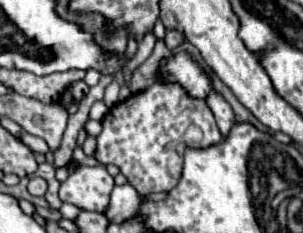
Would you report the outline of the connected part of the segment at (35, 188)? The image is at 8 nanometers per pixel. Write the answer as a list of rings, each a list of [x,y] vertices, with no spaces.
[[[32,177],[30,183],[28,183],[28,193],[36,195],[36,197],[44,197],[44,193],[46,193],[46,181],[40,179],[40,177]]]

